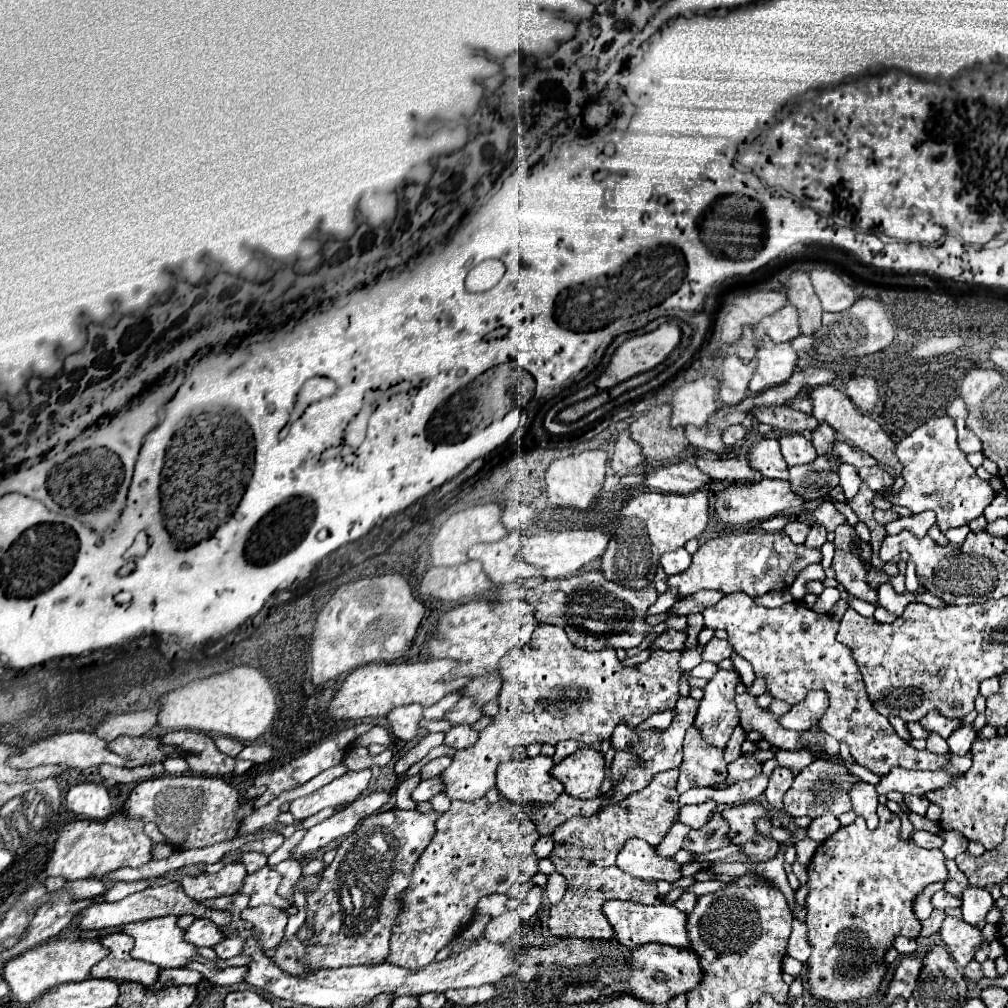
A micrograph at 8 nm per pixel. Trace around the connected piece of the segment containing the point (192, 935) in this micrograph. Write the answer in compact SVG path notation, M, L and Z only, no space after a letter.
M205 918L203 920L195 920L189 928L187 928L187 934L185 934L187 942L195 944L195 946L207 946L207 948L213 948L217 944L221 944L225 940L225 934L219 930L219 926L215 926L213 922L207 922Z

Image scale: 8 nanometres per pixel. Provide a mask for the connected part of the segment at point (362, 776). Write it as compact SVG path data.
M371 770L347 772L345 776L329 782L327 786L315 790L313 794L293 800L291 814L297 820L303 820L303 818L309 818L309 816L325 810L325 808L343 810L365 792L369 780L371 780Z

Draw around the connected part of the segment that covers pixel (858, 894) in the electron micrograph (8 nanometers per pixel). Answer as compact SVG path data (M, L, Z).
M879 804L879 826L871 832L863 818L857 818L851 826L839 828L831 838L827 838L813 854L807 872L807 936L813 944L813 954L809 962L809 982L811 992L817 1000L829 1002L855 1002L859 998L869 998L879 990L881 978L885 976L883 954L893 944L893 936L903 934L907 938L917 938L921 922L913 914L913 902L917 894L931 882L943 882L947 878L947 866L943 852L919 848L909 840L901 840L901 820L885 804Z

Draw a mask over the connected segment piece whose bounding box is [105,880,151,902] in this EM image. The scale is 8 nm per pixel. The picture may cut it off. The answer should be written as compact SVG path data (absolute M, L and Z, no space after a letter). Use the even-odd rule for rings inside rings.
M139 880L139 882L115 882L111 886L111 890L107 892L107 900L109 902L117 902L129 894L135 894L135 892L141 892L143 888L147 888L151 882L149 880Z

